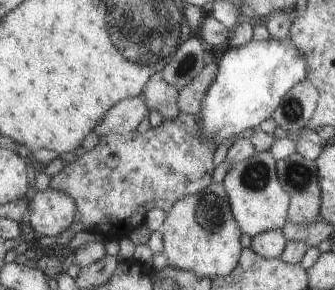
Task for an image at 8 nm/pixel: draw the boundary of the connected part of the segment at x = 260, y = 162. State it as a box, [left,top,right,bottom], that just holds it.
[221,152,292,238]

